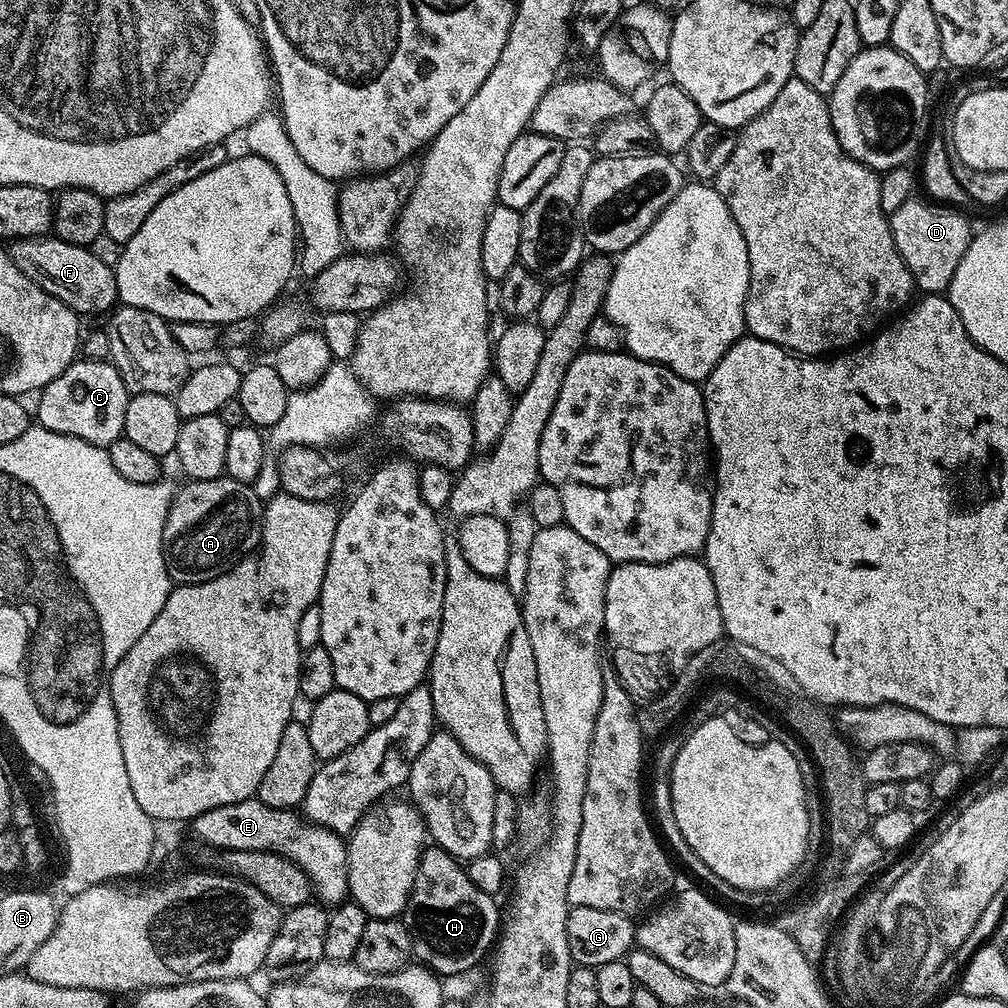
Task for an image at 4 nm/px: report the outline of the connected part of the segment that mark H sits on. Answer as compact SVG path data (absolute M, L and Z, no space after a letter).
M435 846L425 847L412 887L412 898L406 909L413 957L423 967L444 978L477 967L479 960L487 954L488 947L490 952L497 943L502 928L502 908L496 903L497 897L478 890L478 886L470 882L467 871L455 856Z

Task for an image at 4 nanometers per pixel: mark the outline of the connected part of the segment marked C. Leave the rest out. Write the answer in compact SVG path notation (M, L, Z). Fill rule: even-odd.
M77 359L62 374L58 374L54 382L40 389L38 399L34 420L46 430L73 436L103 449L124 435L124 418L130 393L116 367L108 360Z

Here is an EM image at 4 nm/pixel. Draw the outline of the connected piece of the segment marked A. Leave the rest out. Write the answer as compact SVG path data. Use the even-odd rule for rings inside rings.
M188 480L185 483L185 488L175 493L172 497L172 505L166 514L166 526L162 530L162 563L168 568L168 579L172 581L173 585L179 586L182 584L201 584L207 580L218 578L223 572L229 572L239 560L249 556L250 553L256 550L260 544L260 535L262 534L262 526L264 525L264 504L257 494L255 487L251 484L243 484L237 480L225 483L225 488L216 488L220 486L213 486L207 480Z

